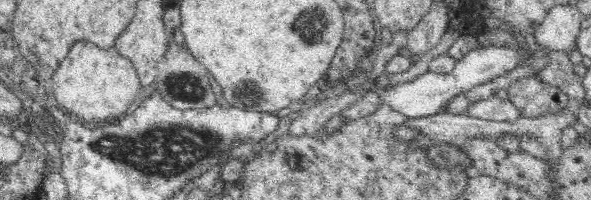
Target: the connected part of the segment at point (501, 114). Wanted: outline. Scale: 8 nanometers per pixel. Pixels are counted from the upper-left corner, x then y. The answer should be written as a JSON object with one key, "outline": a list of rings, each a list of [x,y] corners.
{"outline":[[[497,96],[480,99],[469,107],[466,114],[482,120],[506,122],[520,117],[521,106],[509,99],[499,99]]]}

